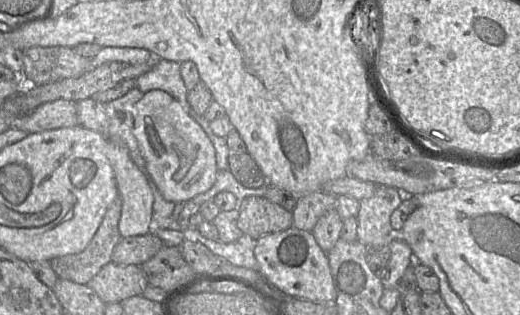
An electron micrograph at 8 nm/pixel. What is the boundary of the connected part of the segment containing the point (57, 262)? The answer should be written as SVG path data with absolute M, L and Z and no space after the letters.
M118 195L107 209L100 226L86 248L77 254L51 259L51 267L60 279L87 284L101 268L111 261L115 246L122 239L119 220L122 199Z

